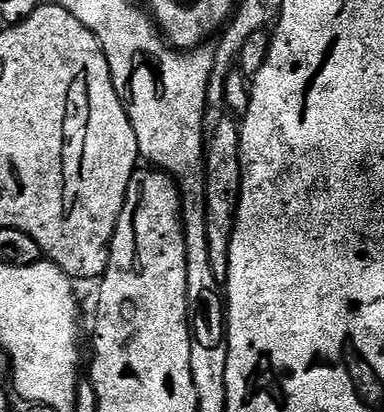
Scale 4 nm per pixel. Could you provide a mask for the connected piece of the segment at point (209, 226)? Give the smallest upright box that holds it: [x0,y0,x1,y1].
[205,118,243,282]

